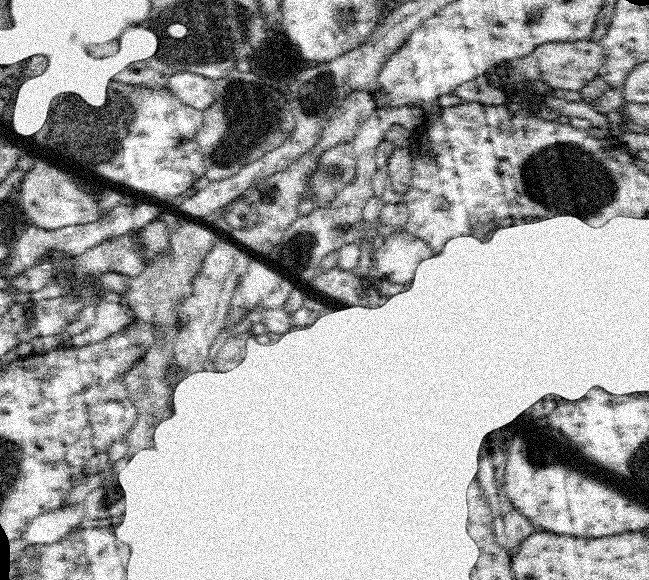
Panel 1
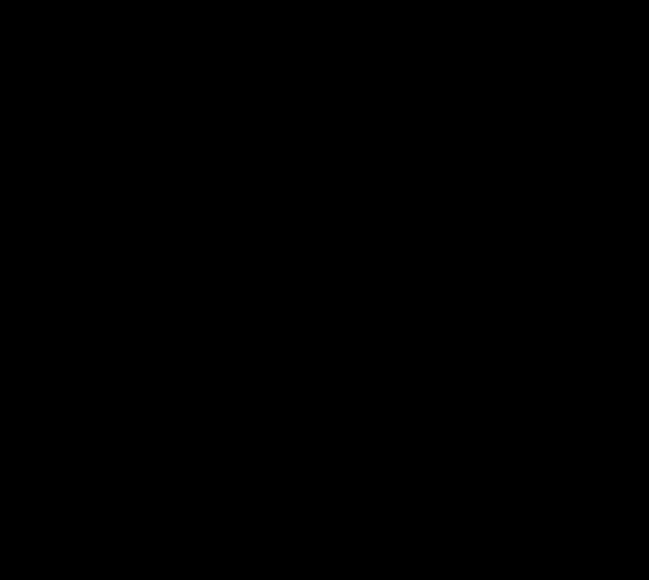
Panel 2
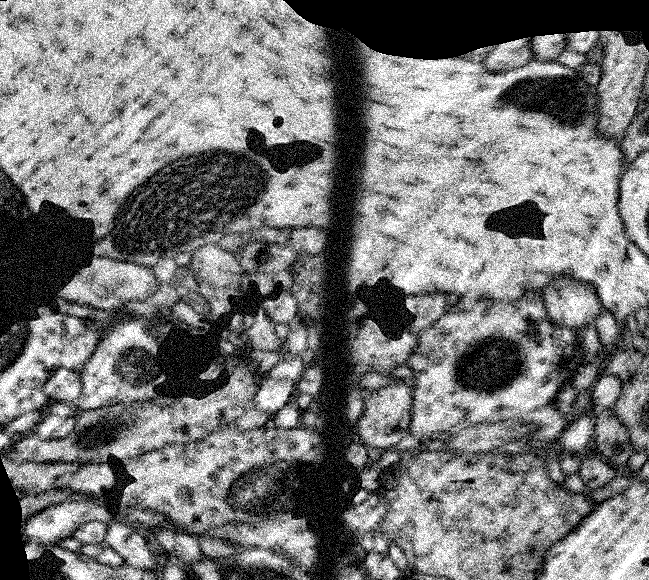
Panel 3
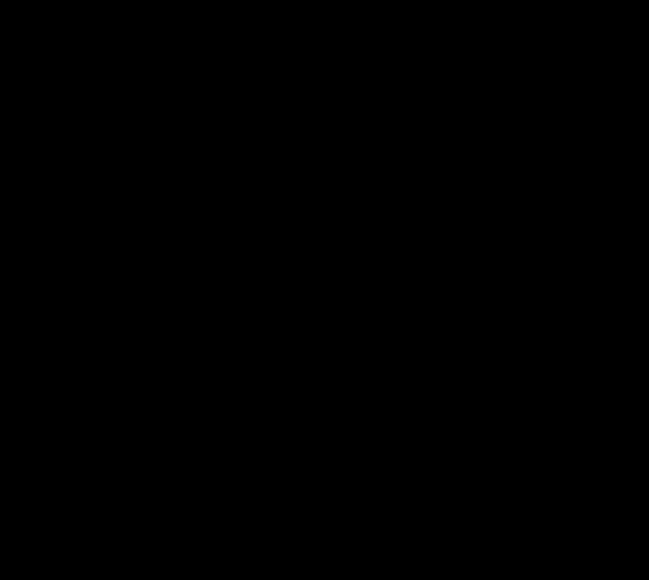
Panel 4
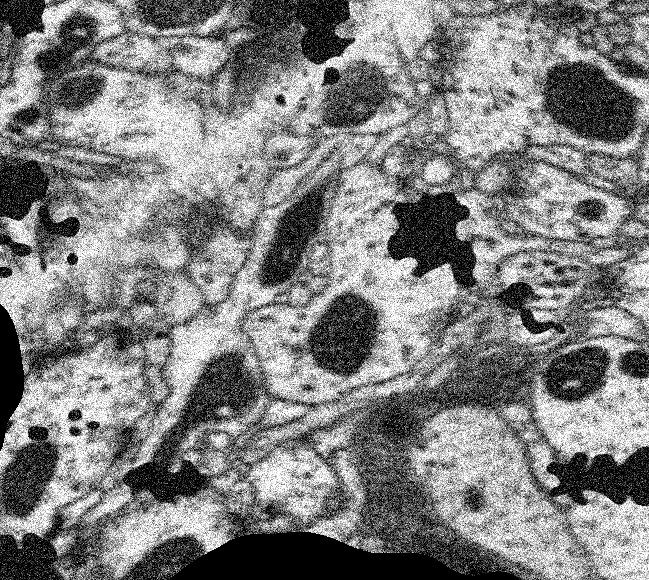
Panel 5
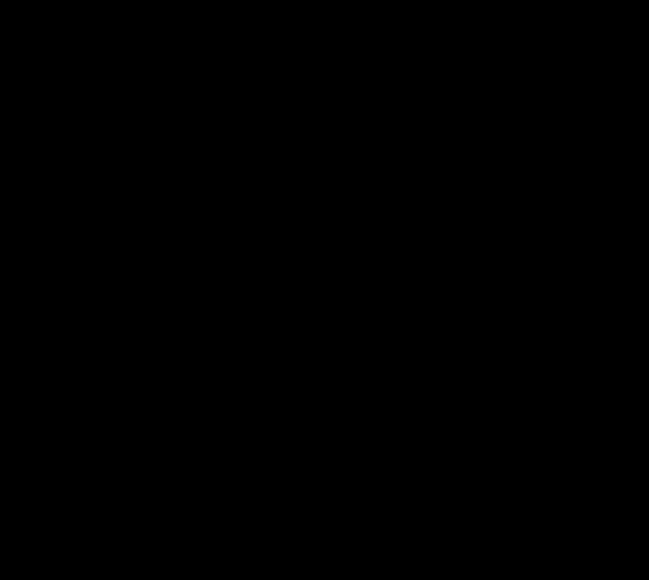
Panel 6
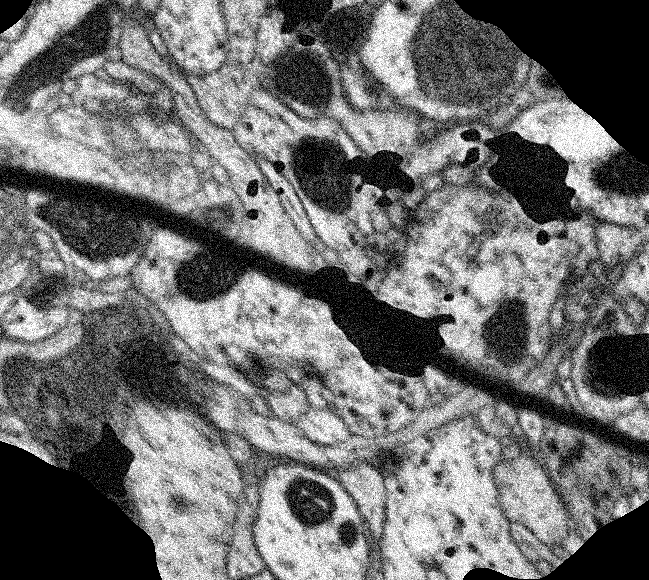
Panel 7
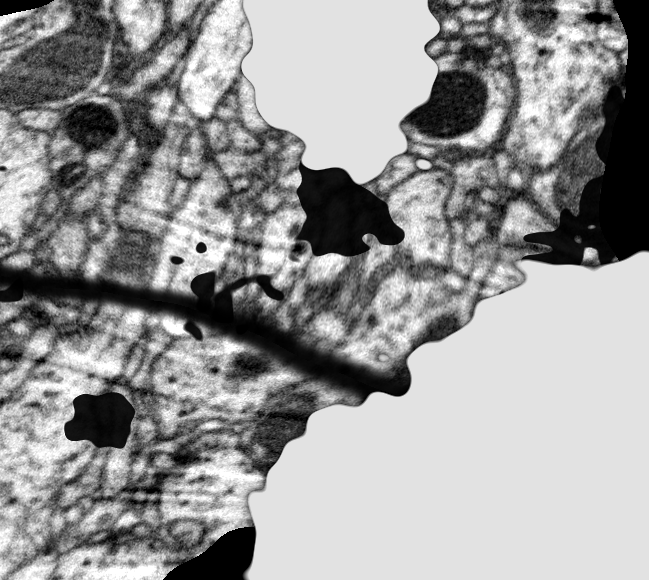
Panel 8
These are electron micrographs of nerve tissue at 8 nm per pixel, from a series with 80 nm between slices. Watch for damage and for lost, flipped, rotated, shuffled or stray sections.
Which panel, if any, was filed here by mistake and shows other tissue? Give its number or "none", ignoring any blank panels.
3

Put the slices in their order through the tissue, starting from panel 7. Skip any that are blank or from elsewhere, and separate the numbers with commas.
7, 5, 1, 8

